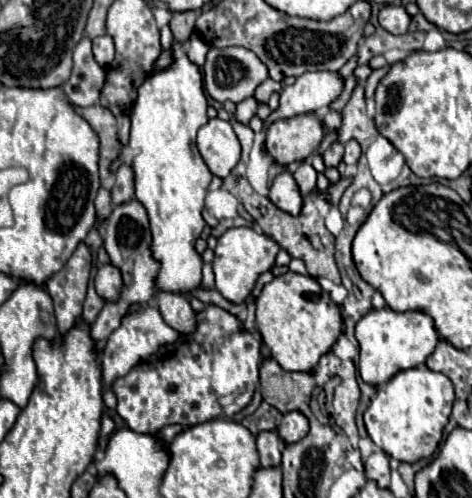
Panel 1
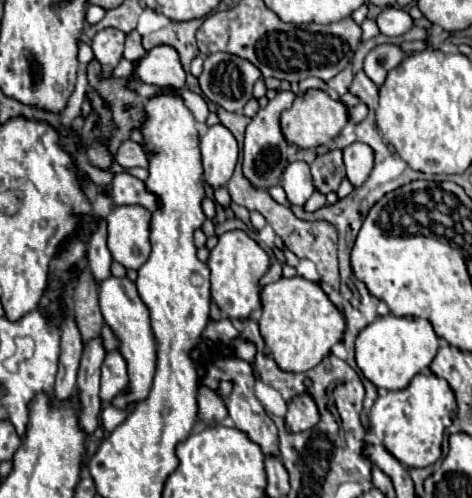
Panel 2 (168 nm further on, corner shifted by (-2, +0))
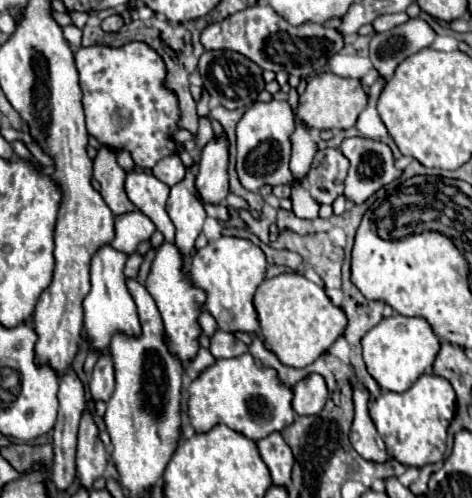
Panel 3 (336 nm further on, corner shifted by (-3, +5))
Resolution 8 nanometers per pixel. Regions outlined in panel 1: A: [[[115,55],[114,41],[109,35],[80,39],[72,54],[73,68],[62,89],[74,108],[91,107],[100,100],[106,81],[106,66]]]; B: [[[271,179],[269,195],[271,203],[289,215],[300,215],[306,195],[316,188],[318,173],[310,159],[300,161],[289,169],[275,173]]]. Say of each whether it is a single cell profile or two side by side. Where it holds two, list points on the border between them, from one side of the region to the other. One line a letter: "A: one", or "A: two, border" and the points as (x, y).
A: two, border (92, 38), (92, 54), (105, 68)
B: two, border (290, 168), (300, 192), (305, 196)

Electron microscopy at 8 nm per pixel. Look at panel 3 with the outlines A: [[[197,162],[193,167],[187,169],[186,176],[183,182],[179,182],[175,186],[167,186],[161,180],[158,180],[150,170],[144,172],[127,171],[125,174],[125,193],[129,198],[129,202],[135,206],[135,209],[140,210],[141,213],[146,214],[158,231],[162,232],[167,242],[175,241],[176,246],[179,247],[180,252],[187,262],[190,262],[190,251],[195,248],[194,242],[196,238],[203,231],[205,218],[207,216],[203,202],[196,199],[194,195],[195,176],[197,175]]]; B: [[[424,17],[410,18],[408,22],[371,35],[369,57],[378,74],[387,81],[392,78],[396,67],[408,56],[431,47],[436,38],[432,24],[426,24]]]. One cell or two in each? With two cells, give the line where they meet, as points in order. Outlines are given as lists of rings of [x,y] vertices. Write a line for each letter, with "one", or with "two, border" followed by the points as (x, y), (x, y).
A: two, border (171, 187), (165, 201), (165, 209), (174, 226), (175, 240)
B: one

